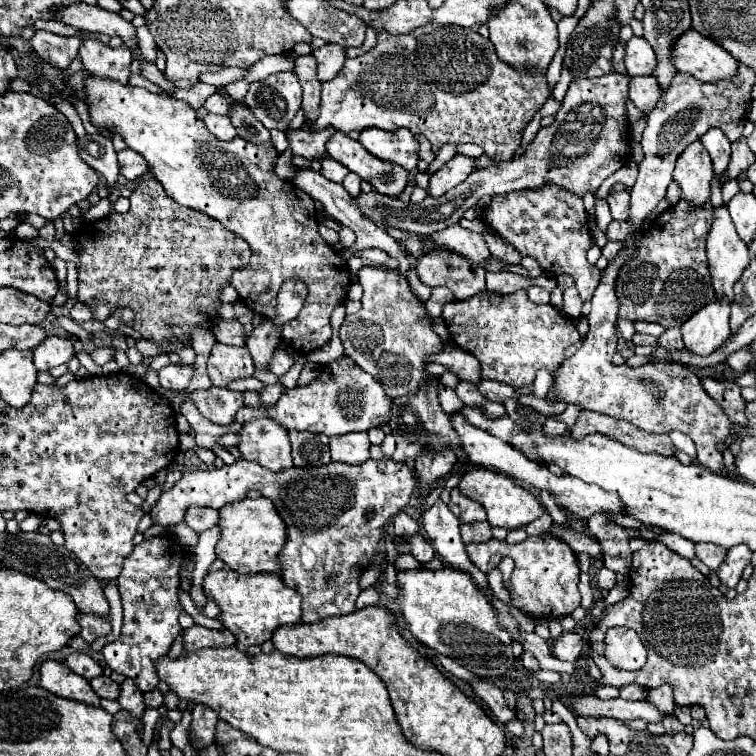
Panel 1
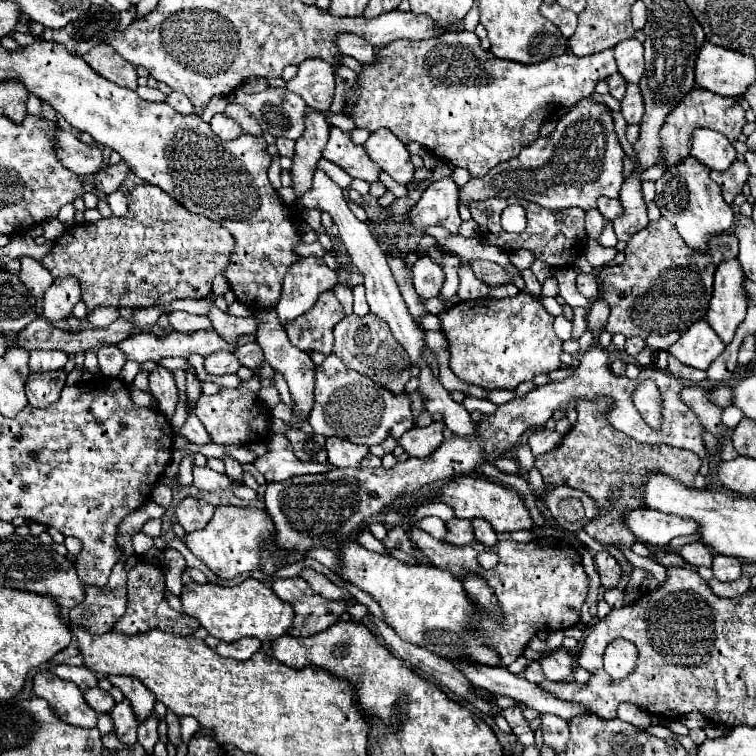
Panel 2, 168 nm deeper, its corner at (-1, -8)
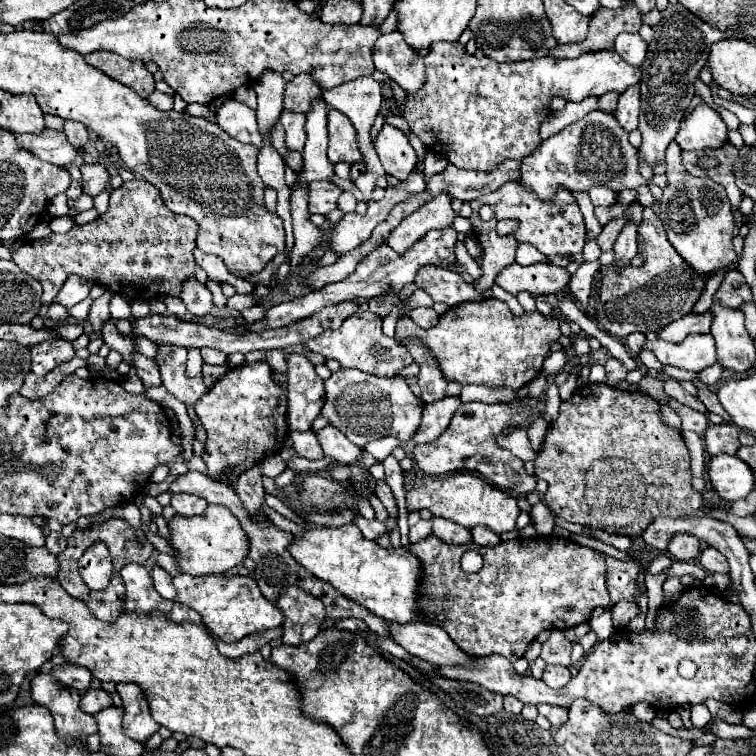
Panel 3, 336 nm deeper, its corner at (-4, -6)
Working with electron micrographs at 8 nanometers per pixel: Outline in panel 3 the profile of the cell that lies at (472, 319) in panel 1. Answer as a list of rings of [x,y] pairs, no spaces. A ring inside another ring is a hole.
[[[498,299],[468,301],[450,307],[432,329],[420,329],[408,319],[398,319],[396,339],[404,343],[408,335],[420,337],[420,341],[436,355],[440,369],[450,381],[462,385],[488,385],[488,387],[510,387],[518,391],[540,375],[544,359],[550,355],[550,345],[560,339],[560,317],[546,317],[540,311],[512,315],[510,307]]]

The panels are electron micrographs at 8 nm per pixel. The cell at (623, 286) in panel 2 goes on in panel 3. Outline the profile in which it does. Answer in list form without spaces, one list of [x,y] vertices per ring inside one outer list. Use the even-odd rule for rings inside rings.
[[[644,207],[644,217],[642,217],[642,223],[638,225],[638,237],[640,237],[638,251],[644,257],[644,263],[640,267],[622,267],[618,271],[614,267],[608,267],[606,271],[602,271],[602,277],[600,277],[600,305],[596,307],[598,327],[602,331],[606,331],[614,337],[622,337],[622,339],[634,331],[640,331],[640,333],[658,331],[664,325],[692,313],[696,301],[704,293],[706,281],[710,279],[708,275],[702,275],[696,269],[692,269],[688,263],[684,263],[684,259],[678,255],[678,251],[668,241],[662,221],[652,211],[652,207]]]

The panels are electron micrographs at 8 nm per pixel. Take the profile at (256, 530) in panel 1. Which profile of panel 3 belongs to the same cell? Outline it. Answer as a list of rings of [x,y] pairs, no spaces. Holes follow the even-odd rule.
[[[208,505],[204,515],[192,519],[176,515],[170,521],[170,543],[178,551],[178,567],[190,575],[220,575],[248,557],[248,537],[240,521],[224,505]]]

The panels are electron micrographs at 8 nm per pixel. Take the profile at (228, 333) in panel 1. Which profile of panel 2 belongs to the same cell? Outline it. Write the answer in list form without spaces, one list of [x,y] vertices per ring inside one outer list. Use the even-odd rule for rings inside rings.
[[[211,305],[209,313],[207,313],[211,325],[215,327],[215,331],[229,343],[235,343],[235,339],[239,339],[241,335],[247,333],[257,333],[257,323],[255,317],[233,317],[229,313],[223,313],[221,309],[217,309],[217,305]]]

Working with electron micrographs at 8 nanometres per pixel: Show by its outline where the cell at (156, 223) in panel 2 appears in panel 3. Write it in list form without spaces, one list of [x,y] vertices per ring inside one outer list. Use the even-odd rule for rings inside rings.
[[[134,179],[110,193],[110,207],[104,215],[100,215],[92,223],[74,225],[74,229],[70,229],[64,235],[52,233],[50,237],[44,237],[40,241],[24,243],[18,251],[12,253],[12,261],[24,273],[32,275],[34,279],[38,279],[42,283],[42,289],[44,289],[42,305],[44,307],[48,307],[52,303],[52,299],[60,291],[64,279],[72,273],[92,279],[98,285],[102,285],[102,287],[110,289],[112,293],[118,293],[126,299],[150,299],[150,297],[162,297],[162,295],[178,297],[184,281],[192,279],[194,271],[196,271],[194,249],[196,249],[198,231],[200,231],[200,225],[194,219],[168,211],[160,191],[152,183],[148,183],[144,179]]]

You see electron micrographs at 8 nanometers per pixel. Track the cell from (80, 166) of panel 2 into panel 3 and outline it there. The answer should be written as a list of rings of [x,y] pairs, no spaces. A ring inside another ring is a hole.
[[[44,129],[42,133],[34,135],[34,133],[24,133],[18,137],[20,145],[28,151],[32,151],[34,155],[38,155],[40,159],[58,165],[58,167],[68,167],[72,163],[76,163],[80,151],[78,147],[74,147],[64,131],[54,131],[54,129]]]

